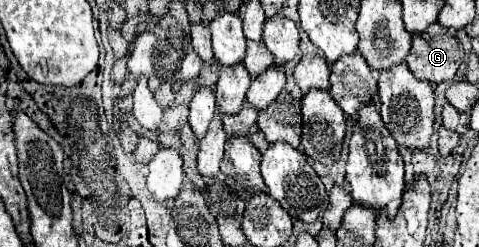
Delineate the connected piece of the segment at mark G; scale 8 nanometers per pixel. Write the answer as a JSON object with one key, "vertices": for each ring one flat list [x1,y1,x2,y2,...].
{"vertices":[[433,23,423,35,413,35,407,65,419,79,441,83,453,79,463,63,463,47,451,29]]}

